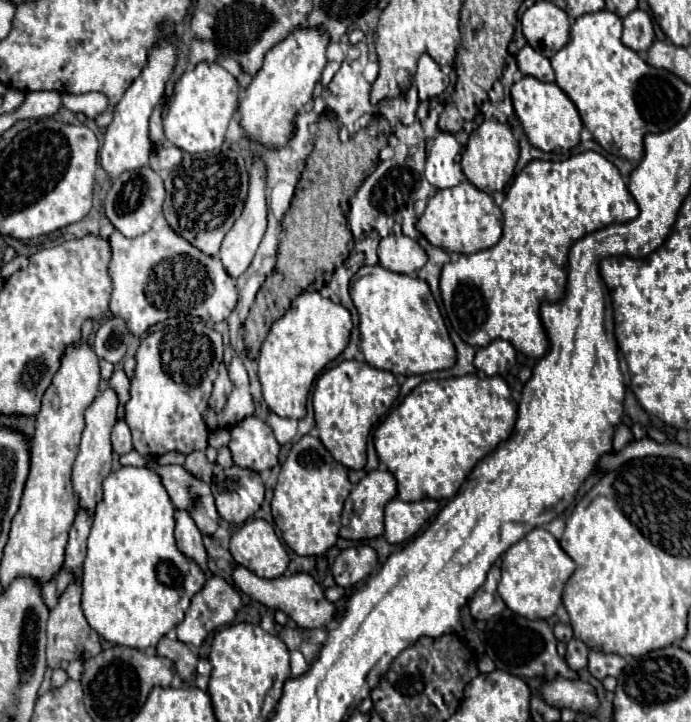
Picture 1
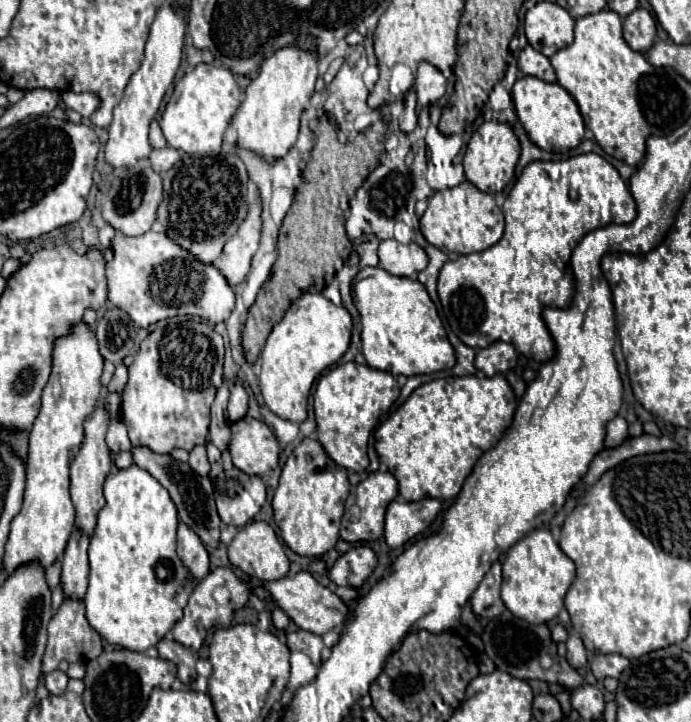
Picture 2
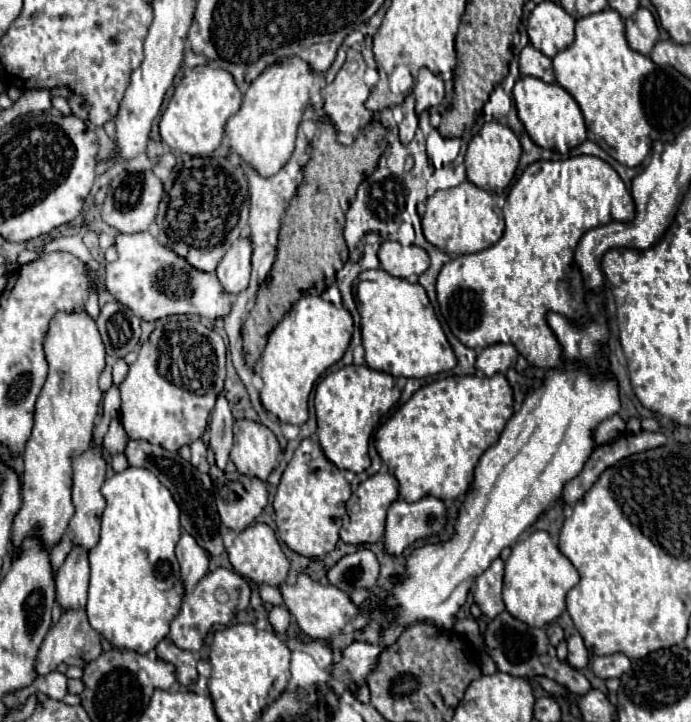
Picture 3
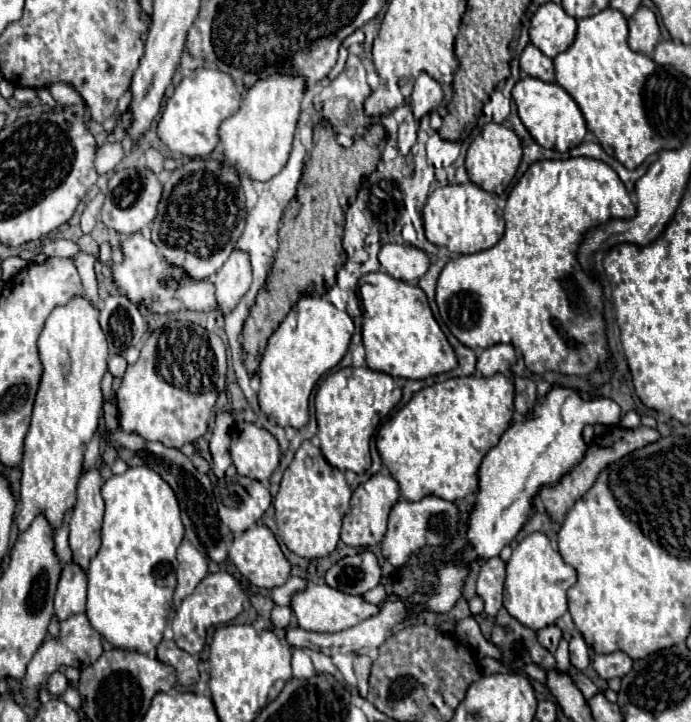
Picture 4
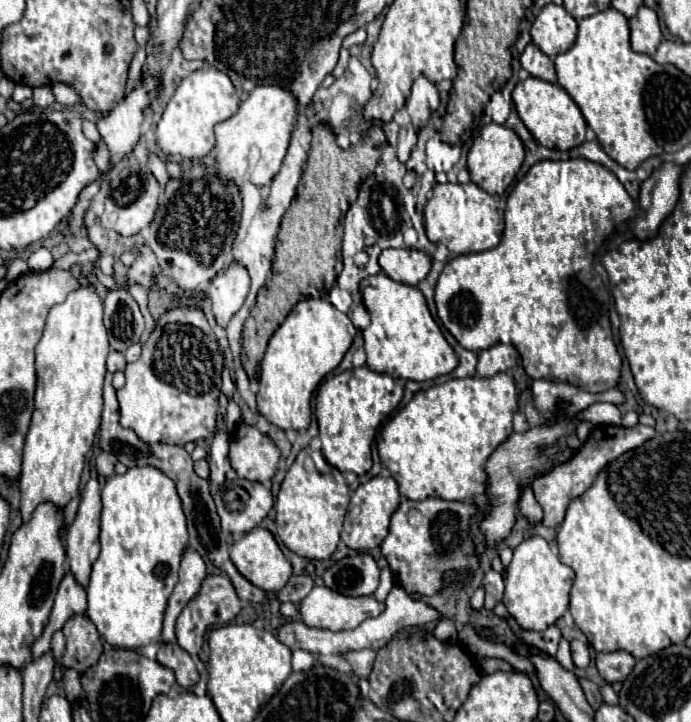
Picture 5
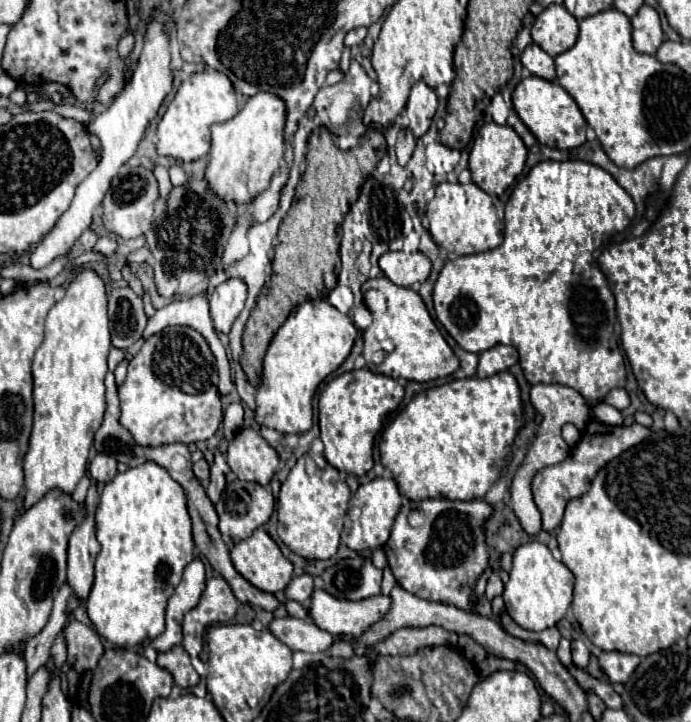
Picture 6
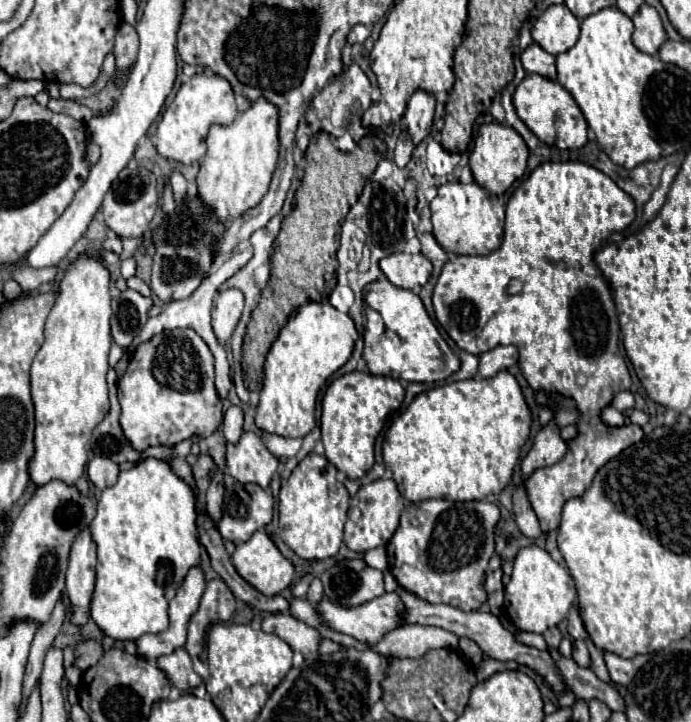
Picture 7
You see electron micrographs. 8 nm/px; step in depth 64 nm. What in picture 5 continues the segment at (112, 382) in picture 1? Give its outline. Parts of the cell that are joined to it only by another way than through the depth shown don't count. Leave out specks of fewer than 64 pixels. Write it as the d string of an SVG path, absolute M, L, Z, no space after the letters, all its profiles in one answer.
M112 350L112 352L108 354L108 372L124 370L124 366L126 366L124 354L122 354L122 352L116 352L116 350Z

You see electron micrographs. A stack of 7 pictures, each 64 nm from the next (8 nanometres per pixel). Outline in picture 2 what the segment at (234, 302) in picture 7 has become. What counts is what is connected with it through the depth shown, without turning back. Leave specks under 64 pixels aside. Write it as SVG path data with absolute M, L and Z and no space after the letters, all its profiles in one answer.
M252 202L248 218L240 224L236 238L230 238L224 246L224 254L216 260L216 268L228 280L230 286L238 286L250 272L250 260L258 250L260 240L260 204Z

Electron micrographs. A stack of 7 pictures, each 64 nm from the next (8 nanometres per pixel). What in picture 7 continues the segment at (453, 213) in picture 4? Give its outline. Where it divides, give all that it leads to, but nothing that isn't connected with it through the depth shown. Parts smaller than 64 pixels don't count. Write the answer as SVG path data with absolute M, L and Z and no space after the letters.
M448 182L438 188L438 196L430 202L432 210L432 226L436 242L454 254L468 254L468 256L486 256L498 250L502 242L505 221L505 206L498 197L489 194L476 182L462 184L462 182Z

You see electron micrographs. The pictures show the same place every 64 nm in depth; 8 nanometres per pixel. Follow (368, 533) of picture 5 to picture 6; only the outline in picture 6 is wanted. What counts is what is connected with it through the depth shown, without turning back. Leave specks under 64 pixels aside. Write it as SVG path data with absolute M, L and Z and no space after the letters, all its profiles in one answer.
M374 478L372 482L362 484L350 500L350 510L348 510L344 532L342 532L342 542L356 552L384 546L390 538L390 530L394 526L396 514L400 512L400 506L402 506L402 496L392 478Z

